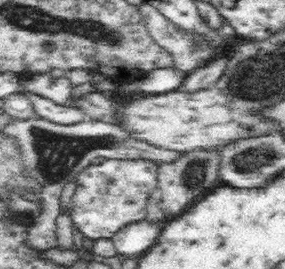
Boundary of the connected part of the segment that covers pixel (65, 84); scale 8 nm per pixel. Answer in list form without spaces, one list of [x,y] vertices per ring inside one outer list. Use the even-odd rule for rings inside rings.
[[[35,74],[30,77],[24,77],[23,85],[27,92],[33,92],[45,99],[57,103],[57,105],[66,105],[73,97],[73,85],[65,76],[52,78],[49,74]]]

